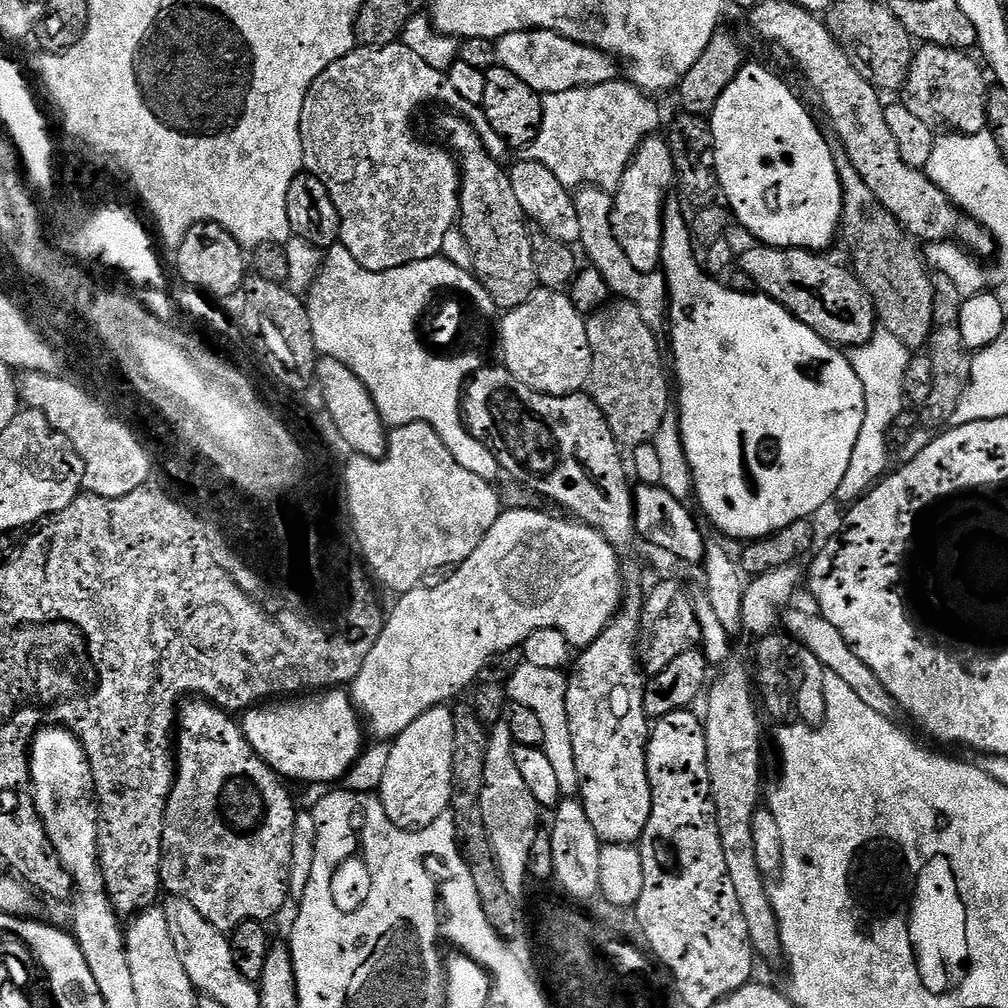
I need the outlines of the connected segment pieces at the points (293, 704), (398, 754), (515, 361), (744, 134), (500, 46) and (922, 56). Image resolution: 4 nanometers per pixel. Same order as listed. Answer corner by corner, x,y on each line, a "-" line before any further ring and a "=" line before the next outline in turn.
324,690
319,694
284,698
279,702
269,703
267,707
249,708
243,713
242,727
253,750
285,781
301,780
304,784
328,784
324,786
335,785
332,784
335,780
342,779
355,766
356,759
364,748
364,736
366,737
362,717
354,707
349,693
344,690
=
441,706
439,708
431,708
426,714
422,714
422,718
415,720
410,726
406,726
406,730
402,730
402,734
397,736
395,740
391,741
390,747
392,748
388,752
388,761
384,764
384,773
380,776
380,789
378,789
378,795
382,806
386,810
386,814
390,818
390,822
394,822
400,828
406,828
409,830
415,830
418,828
425,828
430,826
441,816
443,812
449,811
452,803
452,767
454,766
454,718
452,717
453,709
448,706
=
540,288
529,300
522,302
522,306
507,309
499,321
498,336
500,332
503,367
508,368
510,374
518,378
518,382
526,382
530,390
538,390
547,396
577,395
587,385
591,374
592,350
585,321
581,312
572,305
571,295
560,290
=
751,62
744,64
718,98
710,117
710,131
723,199
728,199
726,204
735,223
741,224
753,236
753,241
772,248
808,248
811,252
823,253
835,242
836,236
838,240
844,203
828,136
820,133
803,102
770,69
=
515,32
495,41
499,67
518,74
526,86
536,92
553,96
575,88
589,88
595,84
608,84
617,79
617,61
607,52
599,52
589,44
566,38
557,32
=
924,44
915,49
912,64
908,67
908,80
902,89
902,102
921,122
926,122
926,126
961,136
978,134
989,127
987,102
990,80
985,69
979,63
976,65
968,56
971,55
967,51
959,48
943,48
937,44

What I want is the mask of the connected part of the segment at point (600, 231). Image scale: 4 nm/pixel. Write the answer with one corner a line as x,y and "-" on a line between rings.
583,187
575,193
574,199
578,210
580,225
579,247
584,248
588,255
587,263
606,278
606,286
613,297
626,303
632,303
642,314
642,322
655,334
662,333
670,320
670,305
668,302
668,280
663,271
643,272
634,270
622,254
622,246
618,246
618,238
612,233
612,197
613,193
601,188

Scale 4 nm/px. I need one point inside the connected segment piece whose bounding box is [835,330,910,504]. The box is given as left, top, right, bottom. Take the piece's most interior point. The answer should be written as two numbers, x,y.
880,364

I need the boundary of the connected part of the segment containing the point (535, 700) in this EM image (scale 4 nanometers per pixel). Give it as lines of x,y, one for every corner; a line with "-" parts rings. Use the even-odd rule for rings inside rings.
522,664
507,680
507,699
512,704
530,706
542,721
542,742
546,758
558,777
558,790
561,797
572,798
579,793
580,775
578,762
574,762
574,742
570,742
570,718
566,714
566,690
568,676
561,670
545,670
539,666

